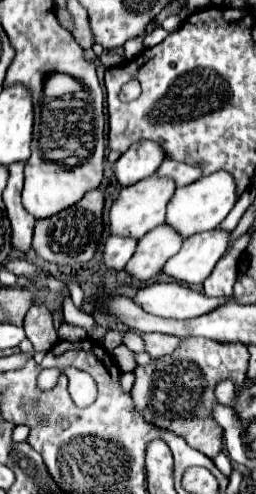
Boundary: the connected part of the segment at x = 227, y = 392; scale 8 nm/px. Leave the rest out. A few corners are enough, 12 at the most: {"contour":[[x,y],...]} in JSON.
{"contour":[[233,380],[215,386],[217,402],[229,406],[235,398]]}

